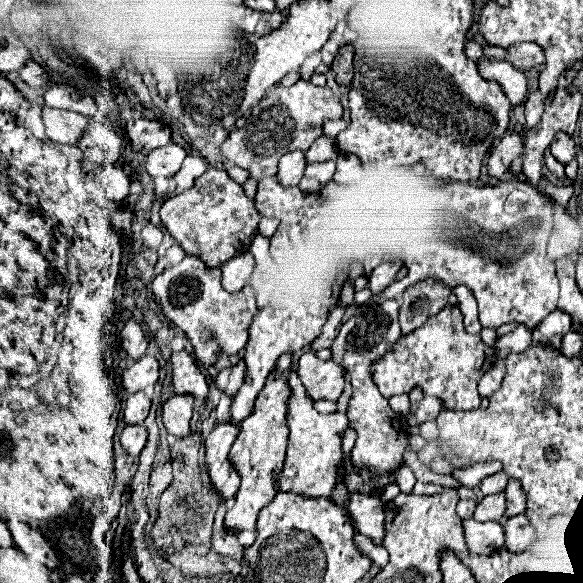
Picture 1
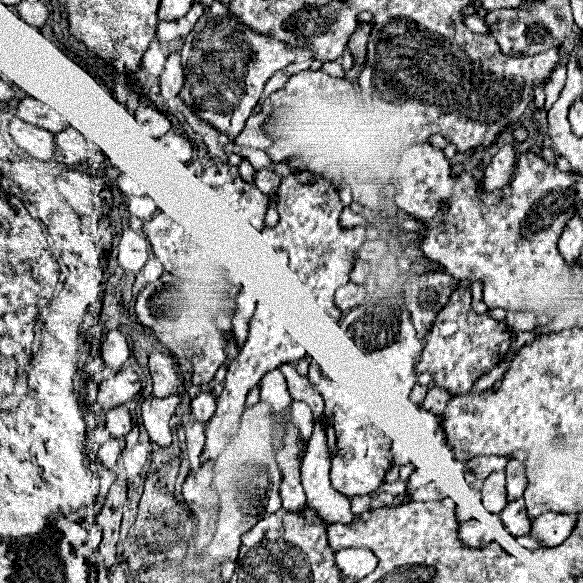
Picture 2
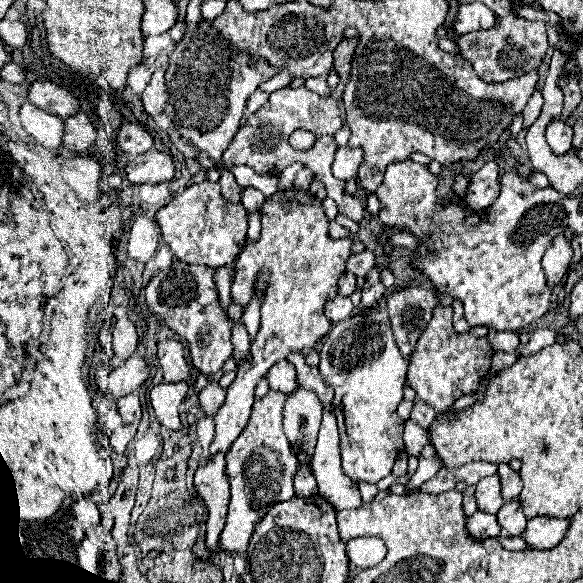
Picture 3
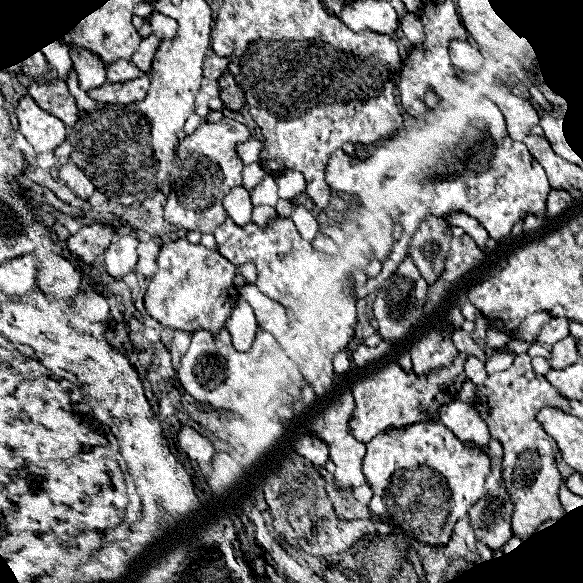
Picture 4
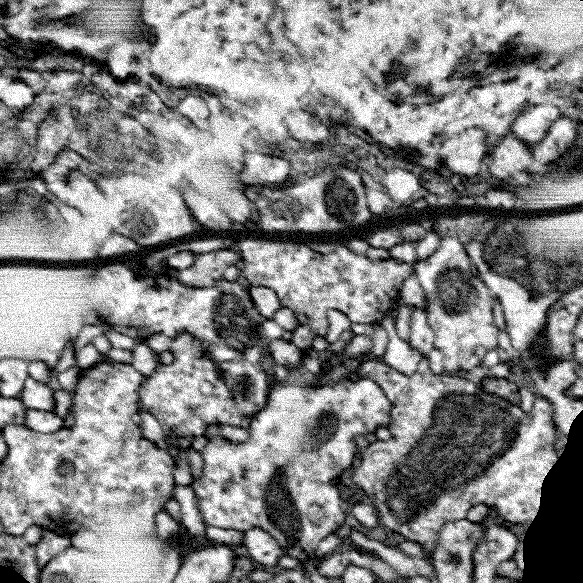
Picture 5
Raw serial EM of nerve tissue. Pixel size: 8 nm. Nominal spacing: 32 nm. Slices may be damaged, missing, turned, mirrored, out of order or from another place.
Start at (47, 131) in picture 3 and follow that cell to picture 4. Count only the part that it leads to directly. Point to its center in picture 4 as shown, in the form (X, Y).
(17, 278)

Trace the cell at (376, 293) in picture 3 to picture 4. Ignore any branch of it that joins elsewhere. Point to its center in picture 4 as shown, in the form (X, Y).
(381, 243)

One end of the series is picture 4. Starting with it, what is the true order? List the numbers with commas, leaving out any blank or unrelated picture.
4, 1, 5, 2, 3

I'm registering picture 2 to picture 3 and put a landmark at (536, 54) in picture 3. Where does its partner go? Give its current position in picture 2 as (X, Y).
(561, 28)

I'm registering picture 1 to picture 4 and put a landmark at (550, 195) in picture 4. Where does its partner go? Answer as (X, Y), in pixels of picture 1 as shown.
(552, 316)

